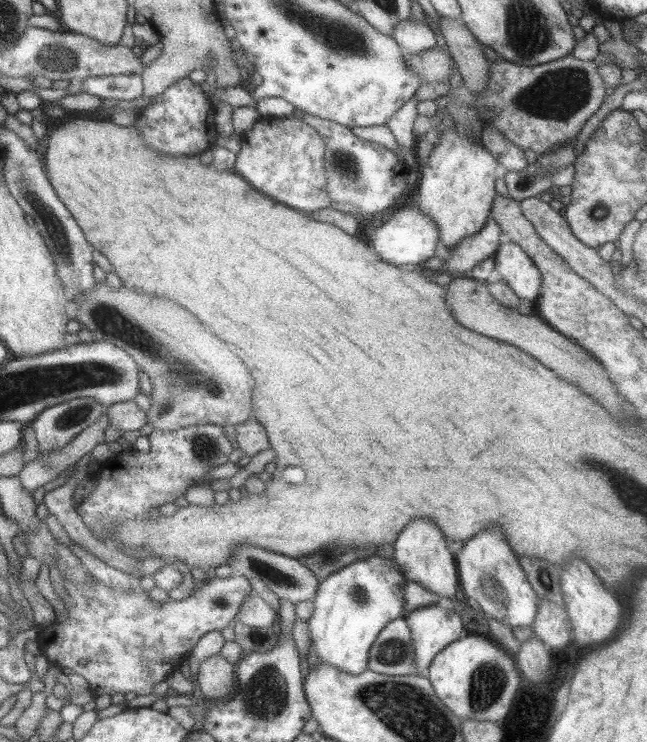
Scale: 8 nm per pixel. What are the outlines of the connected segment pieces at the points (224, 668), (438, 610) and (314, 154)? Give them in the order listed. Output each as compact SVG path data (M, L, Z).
M219 654L207 658L198 670L197 680L207 701L226 699L233 694L234 665Z
M438 603L411 610L406 619L411 628L418 674L422 675L427 675L436 654L468 634L460 612L444 609Z
M263 115L250 130L240 136L240 151L234 172L256 190L289 208L306 210L305 214L331 207L325 171L326 145L322 135L296 116Z

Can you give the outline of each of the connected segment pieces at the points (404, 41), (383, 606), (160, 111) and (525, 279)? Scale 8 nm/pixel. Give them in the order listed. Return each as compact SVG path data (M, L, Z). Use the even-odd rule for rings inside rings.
M412 18L396 24L393 39L401 46L401 51L417 55L438 44L432 27L424 21Z
M374 553L328 575L313 598L315 609L309 618L309 632L320 662L358 674L368 669L369 650L380 631L395 618L404 616L407 578L395 557Z
M188 77L169 86L162 94L153 97L153 102L142 108L137 115L136 127L147 145L164 154L182 156L196 154L212 148L220 136L216 128L216 106L210 96Z
M503 239L494 256L495 269L502 275L504 282L520 298L536 302L541 285L541 272L534 261L515 242Z

